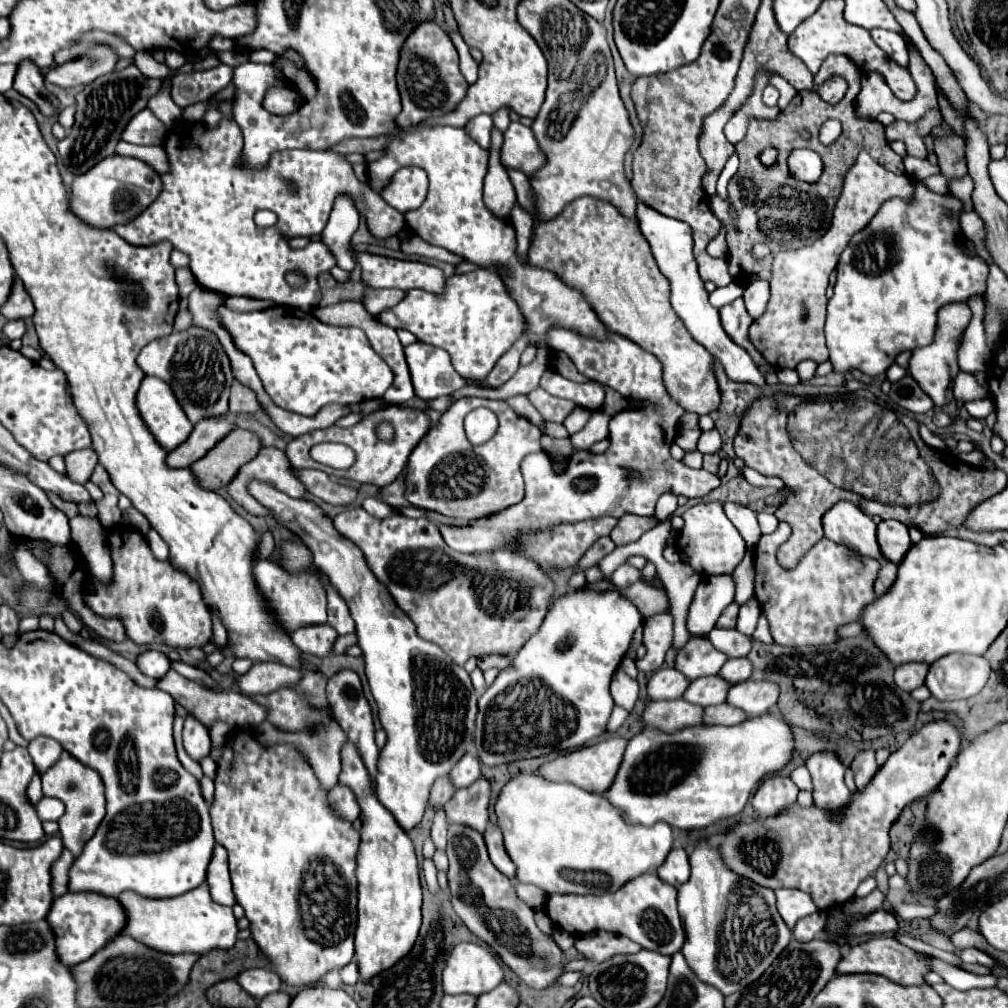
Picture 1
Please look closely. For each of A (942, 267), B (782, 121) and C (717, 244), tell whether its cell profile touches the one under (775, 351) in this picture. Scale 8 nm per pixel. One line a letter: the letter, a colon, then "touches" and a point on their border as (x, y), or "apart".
A: touches (873, 217)
B: touches (835, 204)
C: apart

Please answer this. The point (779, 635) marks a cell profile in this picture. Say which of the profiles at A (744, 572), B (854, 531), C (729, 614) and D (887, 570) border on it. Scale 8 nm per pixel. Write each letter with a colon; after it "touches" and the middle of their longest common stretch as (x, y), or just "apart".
A: touches (754, 573)
B: touches (851, 549)
C: apart
D: touches (875, 580)

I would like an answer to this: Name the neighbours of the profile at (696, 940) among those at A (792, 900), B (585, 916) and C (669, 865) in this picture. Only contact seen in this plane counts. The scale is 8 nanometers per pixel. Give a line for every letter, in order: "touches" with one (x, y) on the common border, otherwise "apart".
A: touches (779, 912)
B: touches (677, 905)
C: touches (690, 870)

